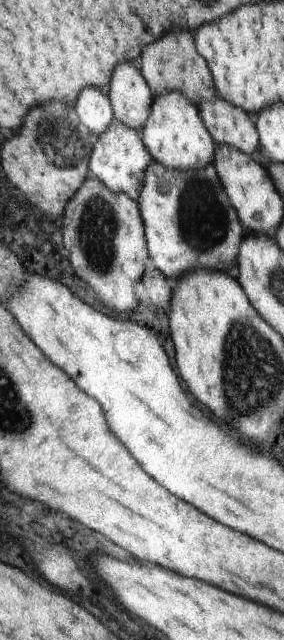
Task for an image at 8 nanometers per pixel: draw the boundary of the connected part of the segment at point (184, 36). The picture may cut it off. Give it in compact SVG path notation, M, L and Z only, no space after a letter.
M174 30L172 34L146 46L140 57L140 70L143 78L150 84L154 96L162 97L163 94L180 92L197 107L212 102L216 96L215 82L206 64L195 47L194 34L188 30Z

